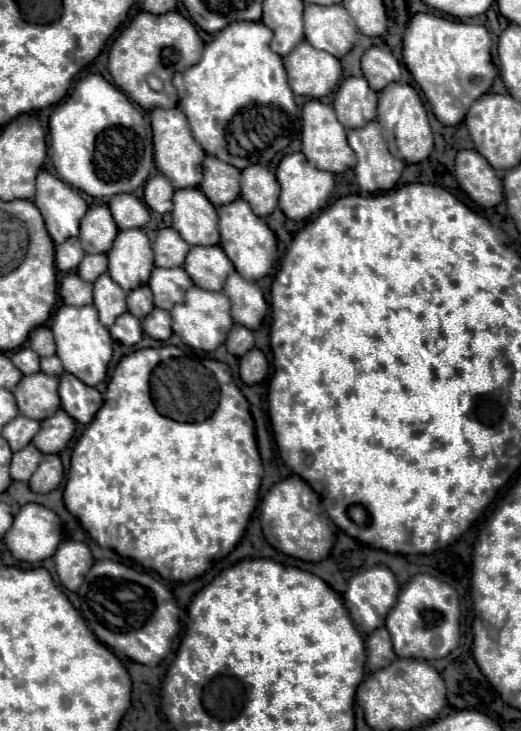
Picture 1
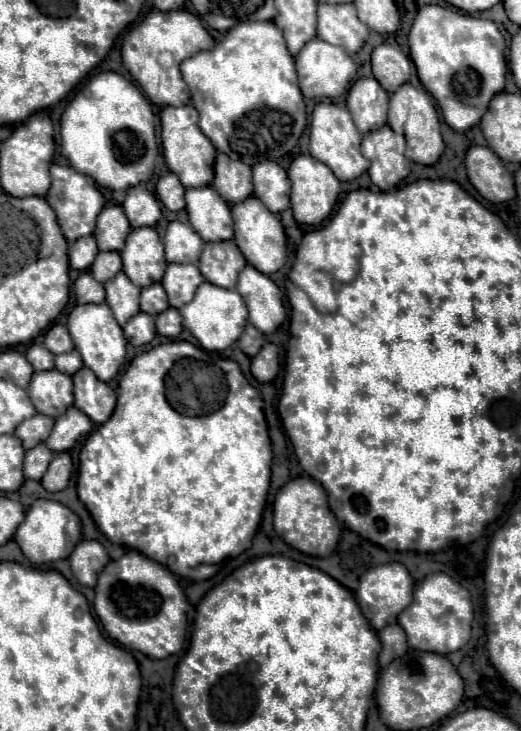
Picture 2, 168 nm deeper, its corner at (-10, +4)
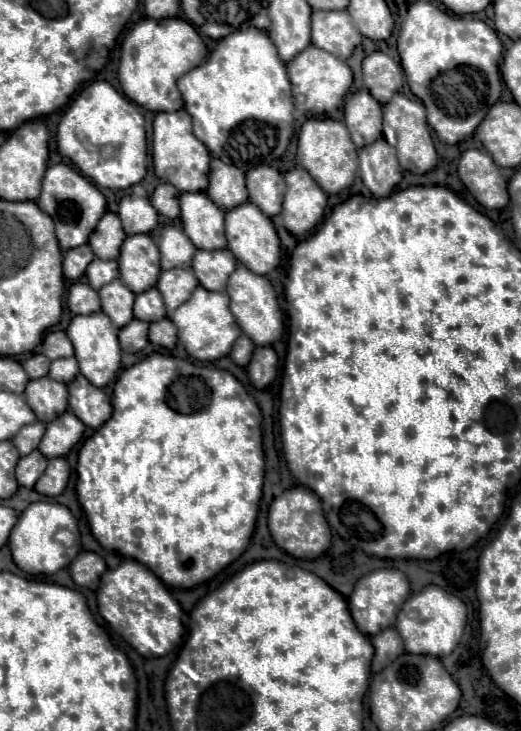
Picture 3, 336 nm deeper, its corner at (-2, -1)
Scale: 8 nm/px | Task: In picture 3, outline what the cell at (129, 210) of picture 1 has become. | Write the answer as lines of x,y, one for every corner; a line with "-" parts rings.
134,195
122,197
118,205
118,217
122,221
126,235
150,233
158,223
158,213
150,205
148,197
134,197

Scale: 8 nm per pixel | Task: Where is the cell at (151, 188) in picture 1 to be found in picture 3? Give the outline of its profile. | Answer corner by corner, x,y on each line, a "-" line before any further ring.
160,183
152,193
152,205
160,215
174,219
180,215
178,197
180,197
178,189
174,189
170,183

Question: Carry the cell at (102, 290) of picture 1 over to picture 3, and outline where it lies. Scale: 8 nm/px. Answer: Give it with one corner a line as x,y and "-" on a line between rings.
114,279
110,285
104,285
98,291
102,299
102,311
110,317
112,325
116,329
124,327
134,319
132,315
132,305
134,305
134,293
120,281

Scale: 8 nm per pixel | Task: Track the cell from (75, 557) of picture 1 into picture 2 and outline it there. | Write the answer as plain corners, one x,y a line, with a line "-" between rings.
82,540
82,544
78,544
78,548
74,548
74,552
70,554
72,574
80,584
94,588
96,578
102,572
102,568
108,564
108,560
110,558
100,542

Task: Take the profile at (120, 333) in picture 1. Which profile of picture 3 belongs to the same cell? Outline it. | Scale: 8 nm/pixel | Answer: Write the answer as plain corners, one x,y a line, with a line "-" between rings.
132,319
130,325
124,325
118,331
118,339
120,339
122,351
138,353
140,349
144,349
148,345
148,323

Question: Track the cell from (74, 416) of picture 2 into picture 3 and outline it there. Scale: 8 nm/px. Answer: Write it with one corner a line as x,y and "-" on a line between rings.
66,411
46,425
46,433
44,433
38,449
48,459
64,457
81,440
85,429
84,423
78,421
78,417
74,417
74,413

